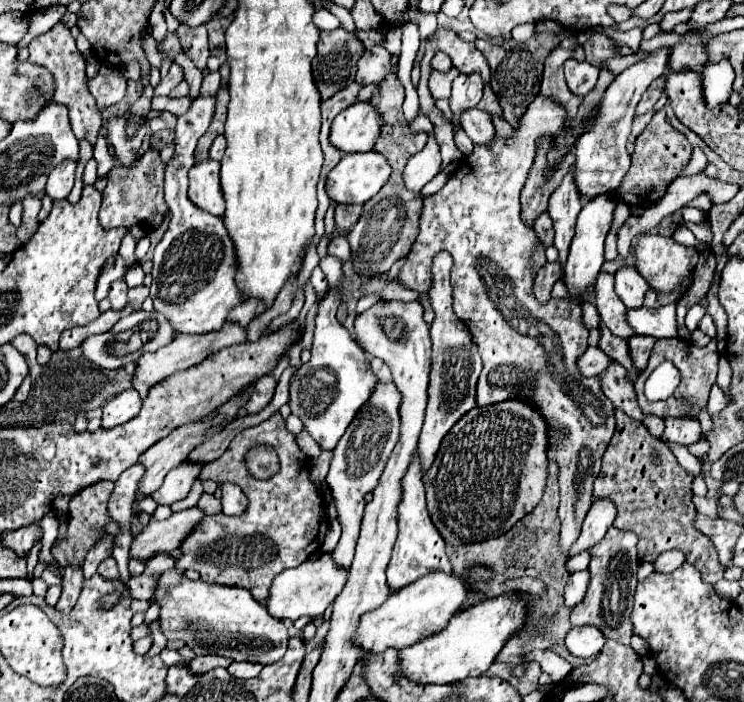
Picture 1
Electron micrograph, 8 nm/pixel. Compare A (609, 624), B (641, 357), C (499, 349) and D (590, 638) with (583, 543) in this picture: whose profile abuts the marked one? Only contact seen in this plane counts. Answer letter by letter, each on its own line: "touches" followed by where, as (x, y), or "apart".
A: touches (602, 537)
B: apart
C: touches (580, 529)
D: apart

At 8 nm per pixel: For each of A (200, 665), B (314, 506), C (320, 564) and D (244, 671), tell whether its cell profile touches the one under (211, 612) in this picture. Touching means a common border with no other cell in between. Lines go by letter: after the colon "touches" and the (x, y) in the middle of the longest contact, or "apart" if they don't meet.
A: touches (217, 654)
B: touches (234, 586)
C: touches (271, 614)
D: touches (249, 661)

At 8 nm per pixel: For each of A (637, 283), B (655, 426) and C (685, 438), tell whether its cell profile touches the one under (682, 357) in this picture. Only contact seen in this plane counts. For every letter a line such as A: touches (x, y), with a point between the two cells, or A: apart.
A: apart
B: touches (654, 415)
C: touches (674, 417)

